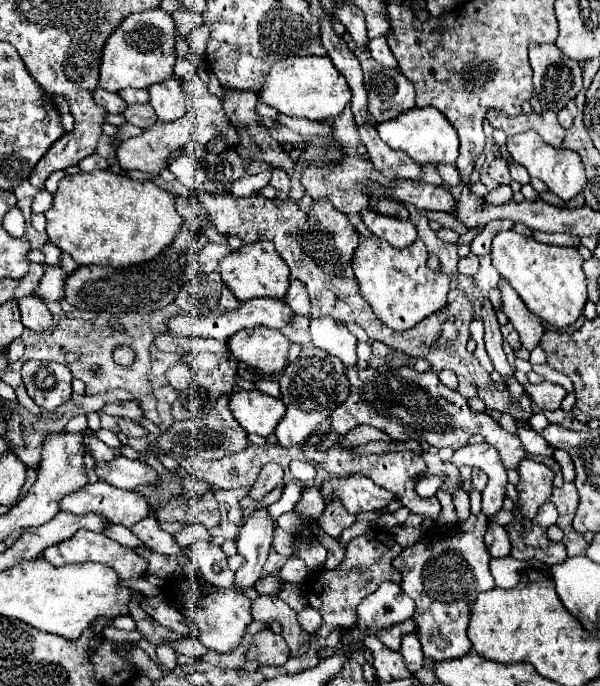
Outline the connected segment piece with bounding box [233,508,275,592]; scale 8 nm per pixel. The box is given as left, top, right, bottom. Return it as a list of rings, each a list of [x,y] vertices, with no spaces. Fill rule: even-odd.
[[[263,508],[255,510],[255,514],[247,520],[247,524],[239,530],[237,550],[247,562],[235,572],[233,588],[237,592],[243,592],[245,588],[253,588],[255,582],[261,578],[263,564],[271,550],[273,530],[275,524],[267,524],[267,516],[263,516]]]

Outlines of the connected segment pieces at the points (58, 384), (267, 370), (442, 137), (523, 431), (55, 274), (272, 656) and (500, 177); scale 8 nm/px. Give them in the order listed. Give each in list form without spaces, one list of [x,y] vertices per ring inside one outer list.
[[[29,360],[21,368],[21,378],[29,398],[45,410],[55,410],[71,398],[71,372],[65,364]]]
[[[257,326],[235,332],[227,340],[227,346],[231,354],[245,366],[251,366],[263,374],[271,374],[285,368],[291,342],[279,330]]]
[[[411,108],[395,120],[377,124],[377,132],[385,144],[395,150],[403,150],[417,164],[453,164],[459,156],[459,136],[437,108]]]
[[[517,420],[517,428],[519,428],[519,440],[527,454],[547,456],[547,458],[553,456],[553,448],[537,432],[533,432],[525,420]]]
[[[45,264],[45,268],[47,268],[45,276],[39,280],[39,284],[33,290],[33,294],[39,296],[41,300],[47,300],[47,302],[61,300],[63,298],[63,288],[65,288],[67,274],[61,268],[51,268],[47,264]]]
[[[263,630],[255,636],[255,646],[249,650],[249,658],[267,666],[283,666],[289,658],[289,648],[279,634]]]
[[[495,158],[491,162],[491,178],[499,184],[509,184],[511,182],[511,174],[509,174],[509,166],[505,160],[501,158]]]

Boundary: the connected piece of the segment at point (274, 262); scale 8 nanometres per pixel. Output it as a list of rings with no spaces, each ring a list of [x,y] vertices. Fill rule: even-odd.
[[[255,242],[241,246],[239,250],[235,250],[233,254],[225,256],[219,262],[219,274],[237,300],[249,300],[255,296],[285,298],[287,288],[267,288],[267,286],[289,286],[289,268],[283,262],[283,258],[275,252],[271,242]]]

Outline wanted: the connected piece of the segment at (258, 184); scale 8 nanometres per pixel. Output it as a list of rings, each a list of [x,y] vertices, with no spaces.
[[[269,170],[261,172],[259,176],[245,176],[245,178],[241,178],[241,180],[237,180],[237,182],[233,184],[233,194],[235,194],[235,196],[249,196],[249,194],[253,194],[255,190],[267,186],[269,176],[271,176]]]

